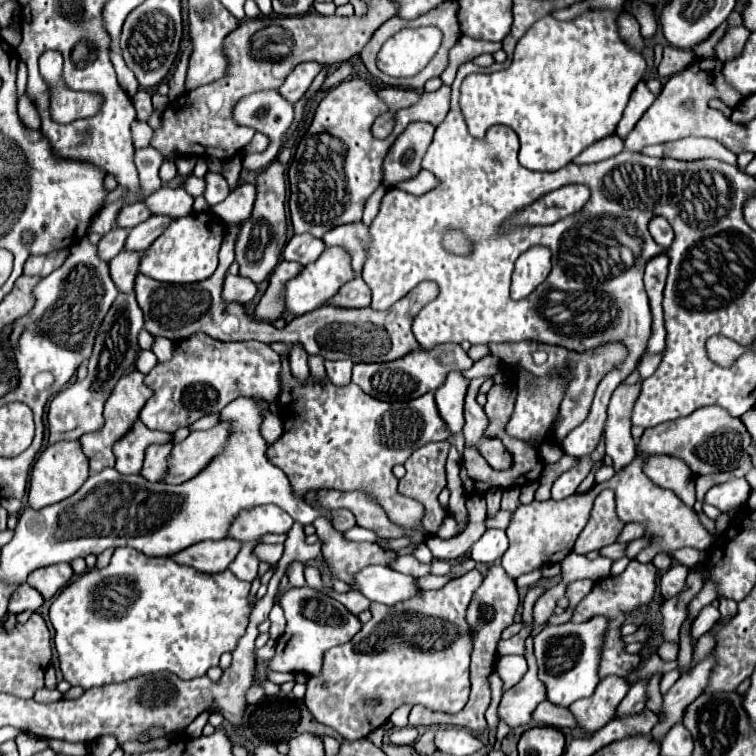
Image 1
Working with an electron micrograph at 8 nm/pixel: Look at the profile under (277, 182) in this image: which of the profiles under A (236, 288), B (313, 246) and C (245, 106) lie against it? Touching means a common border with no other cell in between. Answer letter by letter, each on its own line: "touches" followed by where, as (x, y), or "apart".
A: touches (248, 278)
B: touches (283, 250)
C: touches (266, 166)

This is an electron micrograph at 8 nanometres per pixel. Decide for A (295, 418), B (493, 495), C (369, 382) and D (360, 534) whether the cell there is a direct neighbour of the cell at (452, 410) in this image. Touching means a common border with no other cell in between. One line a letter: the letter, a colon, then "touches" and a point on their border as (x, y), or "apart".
A: touches (441, 416)
B: apart
C: touches (446, 376)
D: apart

